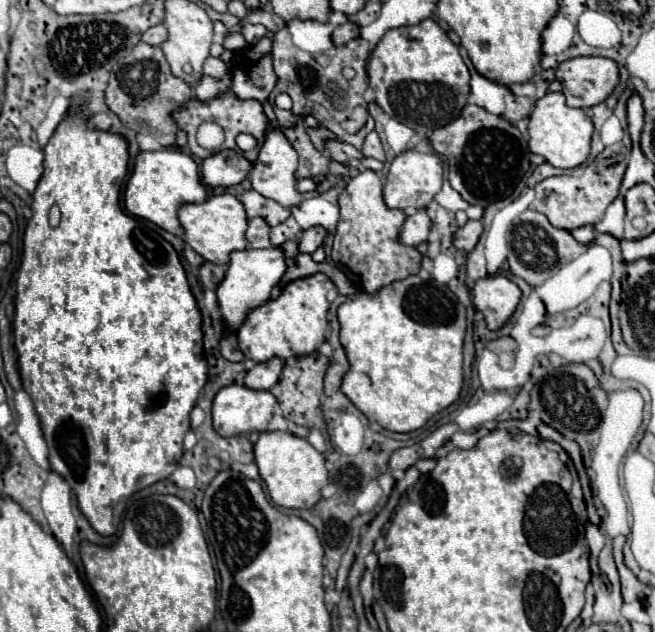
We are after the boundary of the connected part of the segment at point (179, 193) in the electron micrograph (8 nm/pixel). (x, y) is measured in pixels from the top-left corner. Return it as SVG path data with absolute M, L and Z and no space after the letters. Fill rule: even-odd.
M178 149L160 151L140 151L134 163L134 171L124 189L124 207L128 213L148 219L154 225L182 237L182 227L178 223L176 211L184 203L202 203L206 199L204 183L200 181L198 165L194 159Z

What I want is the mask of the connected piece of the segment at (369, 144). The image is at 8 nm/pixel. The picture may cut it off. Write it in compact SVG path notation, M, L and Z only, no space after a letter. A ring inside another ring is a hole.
M372 131L366 141L364 141L364 147L362 147L362 153L366 157L374 157L378 161L384 161L384 151L382 151L382 145L380 145L380 139L376 135L376 131Z

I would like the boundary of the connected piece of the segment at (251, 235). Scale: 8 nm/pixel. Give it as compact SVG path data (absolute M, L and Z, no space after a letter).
M254 217L248 221L248 231L246 231L246 239L250 243L252 249L264 249L270 247L270 239L268 239L268 231L270 227L266 225L264 219Z

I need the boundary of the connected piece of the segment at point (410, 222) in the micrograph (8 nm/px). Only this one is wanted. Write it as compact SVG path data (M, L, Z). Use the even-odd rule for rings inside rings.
M424 209L416 211L414 215L406 217L402 229L400 229L400 237L398 241L402 245L418 245L418 243L424 243L428 239L428 231L430 231L430 217L426 215Z

